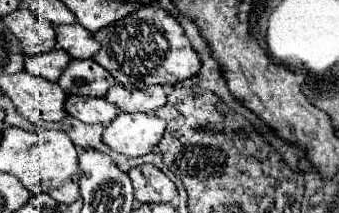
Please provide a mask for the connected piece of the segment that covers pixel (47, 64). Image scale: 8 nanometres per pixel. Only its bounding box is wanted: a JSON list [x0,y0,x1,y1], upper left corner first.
[24,48,70,82]

